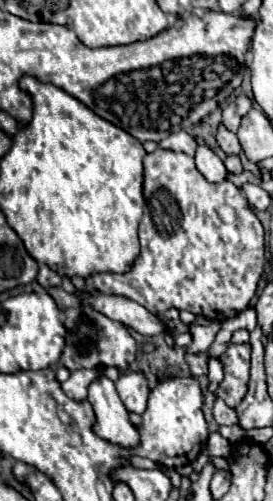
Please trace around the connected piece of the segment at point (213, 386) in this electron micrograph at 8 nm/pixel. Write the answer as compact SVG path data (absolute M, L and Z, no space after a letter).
M212 357L212 359L208 361L208 389L210 389L212 393L216 393L220 381L222 381L222 363L218 363L218 359Z

